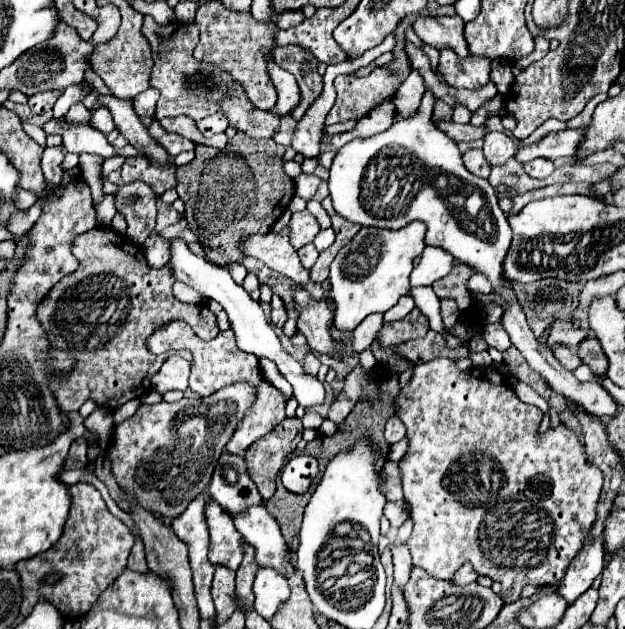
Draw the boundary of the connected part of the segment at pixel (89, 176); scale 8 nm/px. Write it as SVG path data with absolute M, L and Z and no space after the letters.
M81 153L79 155L79 165L83 167L83 181L89 183L91 187L91 193L93 193L93 203L101 203L103 201L103 193L101 193L101 187L103 187L103 181L99 179L99 173L101 173L101 165L103 165L103 157L99 155L89 155L89 153Z

